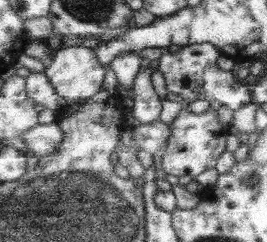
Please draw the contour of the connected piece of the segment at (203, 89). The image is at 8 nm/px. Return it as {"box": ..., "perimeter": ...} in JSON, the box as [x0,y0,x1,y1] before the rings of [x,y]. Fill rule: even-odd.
{"box":[159,43,251,111],"perimeter":[[[197,43],[181,46],[181,50],[170,53],[168,48],[162,49],[159,60],[159,69],[165,78],[167,91],[177,93],[184,99],[186,105],[196,99],[206,101],[218,101],[221,105],[226,105],[230,111],[234,111],[251,101],[251,93],[240,80],[236,79],[232,70],[220,69],[218,57],[222,55],[222,50],[212,43]]]}

